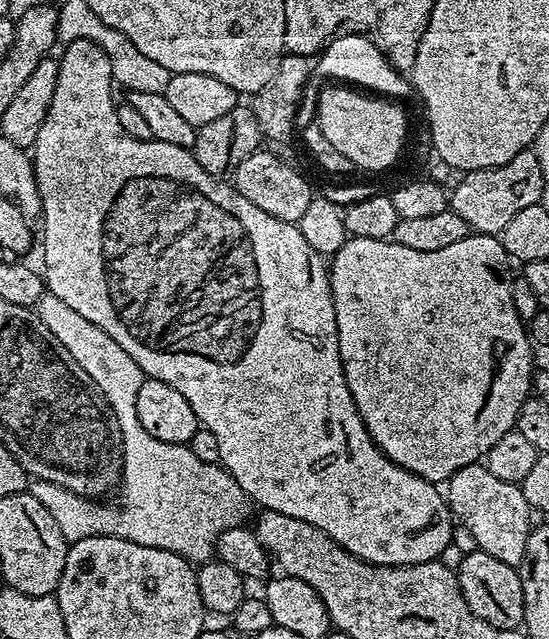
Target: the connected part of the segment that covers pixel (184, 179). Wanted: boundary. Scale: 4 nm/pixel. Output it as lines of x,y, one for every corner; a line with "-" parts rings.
76,39
64,44
63,50
65,52
59,55
59,77
55,85
55,97
51,97
51,109
47,111
47,117
43,121
43,129
39,129
39,137
33,142
31,148
33,172
37,178
37,188
41,198
39,219
40,222
45,222
45,267
43,266
43,278
48,294
59,297
59,301
63,301
69,308
75,309
75,313
80,313
81,316
87,317
87,321
91,321
91,325
99,325
99,329
103,329
103,333
107,333
107,337
111,337
111,341
115,341
115,345
121,346
123,353
127,353
131,357
133,367
138,372
141,370
140,374
142,376
167,381
167,385
171,385
171,389
176,389
178,393
183,393
183,397
187,397
191,409
195,409
198,424
211,429
211,433
215,433
215,438
219,441
221,466
231,473
231,477
235,477
239,489
243,489
245,496
256,506
258,503
258,508
283,513
287,517
299,517
299,521
307,521
307,525
315,525
315,529
326,531
334,541
339,545
343,545
343,549
347,549
347,553
358,555
363,561
374,563
375,565
391,565
394,567
395,565
415,565
416,563
426,563
432,559
441,559
444,556
444,551
448,552
450,550
453,541
455,523
449,514
449,505
445,501
444,494
439,490
438,484
428,483
423,477
419,477
415,473
395,465
374,445
373,439
367,433
367,425
363,425
363,417
359,417
355,397
351,393
351,389
347,389
347,377
343,373
343,361
339,357
339,337
337,336
337,326
335,325
333,290
329,284
329,268
326,260
315,249
311,249
311,245
307,245
307,240
303,238
303,233
296,223
279,221
279,217
271,217
271,213
263,213
263,209
251,205
251,201
247,201
247,197
243,197
243,193
239,193
236,187
230,185
226,180
211,177
211,173
207,173
207,169
203,169
203,165
199,165
199,161
195,161
190,148
167,145
167,141
159,141
155,138
136,139
126,135
123,125
119,125
117,103
115,98
113,99
115,84
111,73
111,61
107,57
107,53
103,53
103,49
99,45
95,45
95,41
87,41
86,39

